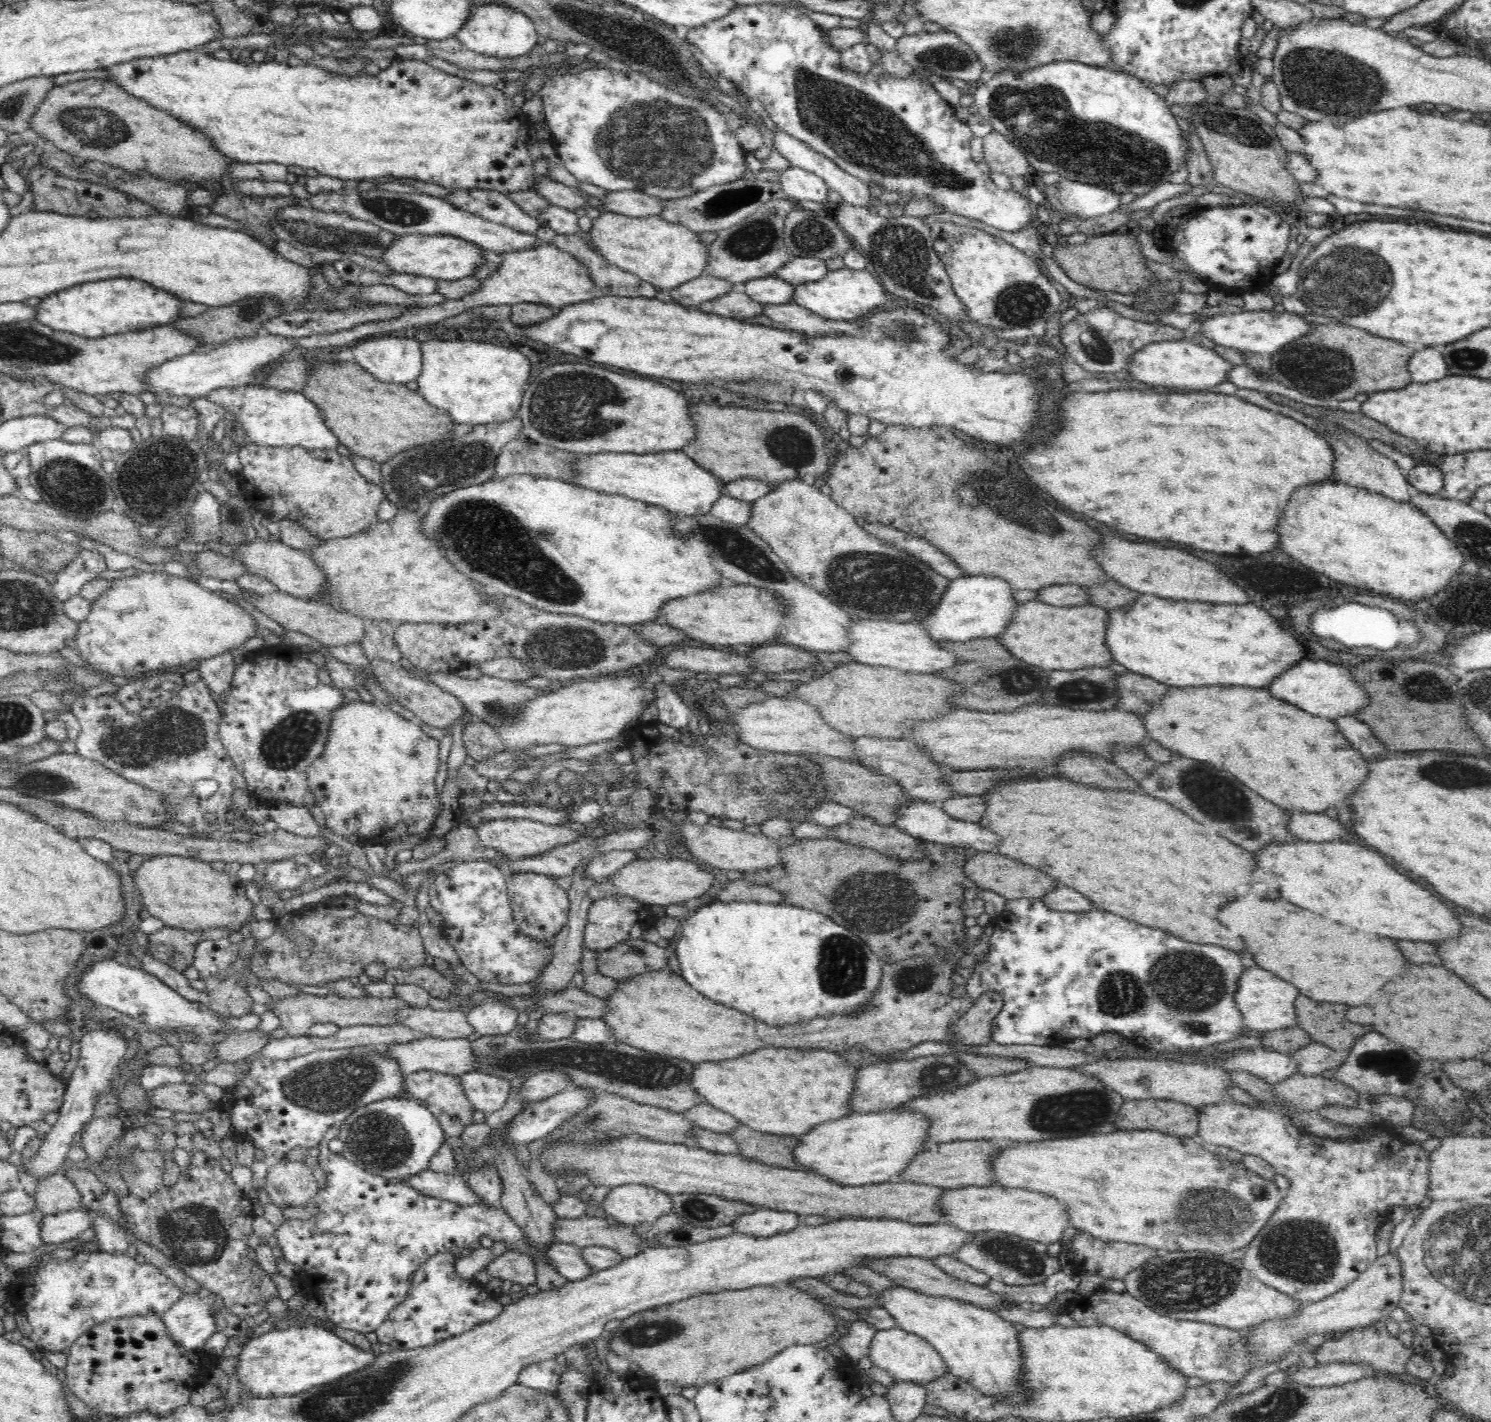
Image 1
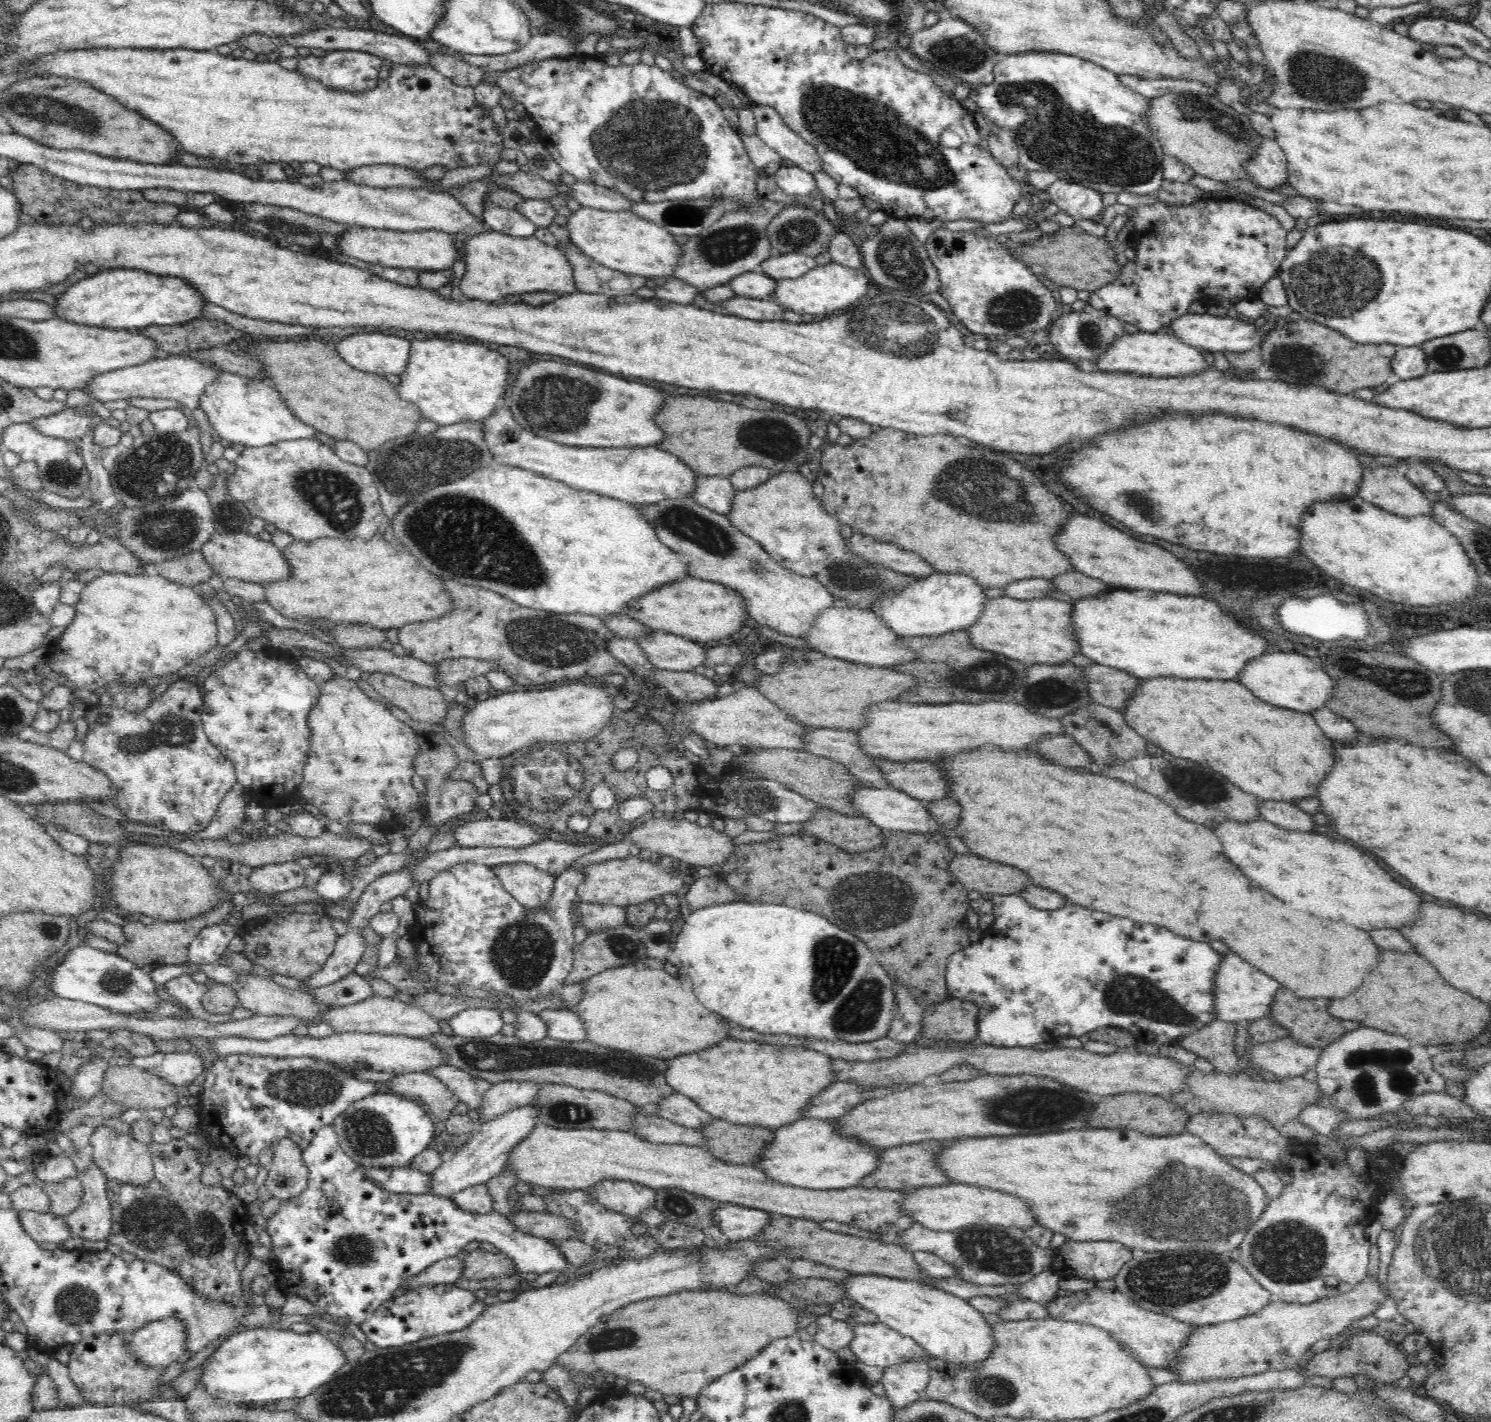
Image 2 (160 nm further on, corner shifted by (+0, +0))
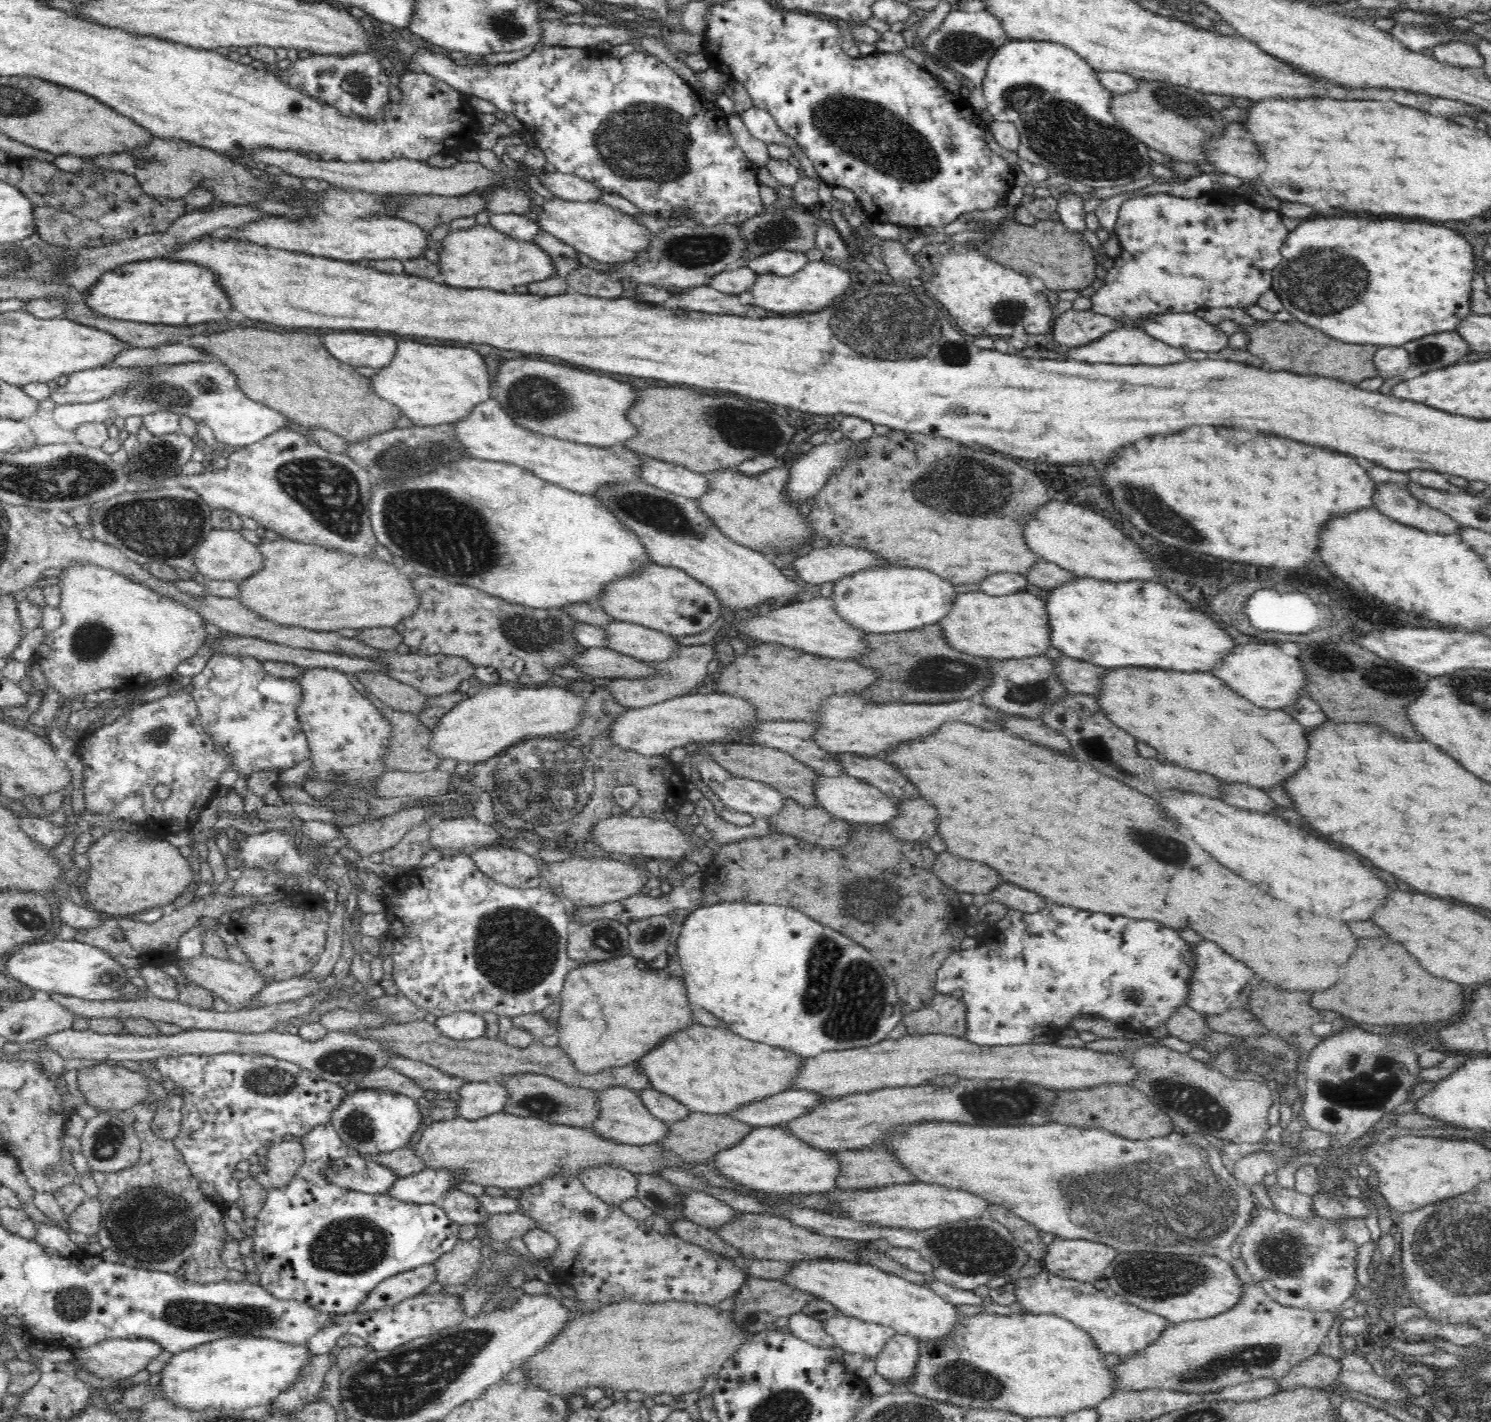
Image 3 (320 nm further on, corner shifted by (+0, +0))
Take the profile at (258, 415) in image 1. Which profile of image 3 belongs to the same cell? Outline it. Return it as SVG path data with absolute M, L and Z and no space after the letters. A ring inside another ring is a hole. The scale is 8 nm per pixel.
M220 360L188 362L188 364L160 364L148 366L153 378L144 385L131 389L126 395L114 399L99 400L88 404L58 405L52 414L56 427L66 432L76 431L82 424L102 422L107 419L122 419L128 416L146 416L154 412L174 412L188 416L196 424L206 424L215 438L229 449L248 447L276 432L288 430L288 418L269 406L249 398L236 373L230 371Z

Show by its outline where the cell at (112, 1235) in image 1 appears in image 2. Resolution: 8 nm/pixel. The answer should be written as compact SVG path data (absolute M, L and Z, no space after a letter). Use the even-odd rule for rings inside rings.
M91 1163L77 1177L83 1184L80 1206L64 1217L74 1235L86 1240L102 1240L110 1243L112 1236L112 1205L108 1198L108 1175L100 1165Z

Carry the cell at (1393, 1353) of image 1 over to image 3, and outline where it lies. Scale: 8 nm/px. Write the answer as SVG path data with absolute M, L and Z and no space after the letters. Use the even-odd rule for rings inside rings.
M1317 1353L1294 1366L1286 1376L1280 1378L1280 1390L1296 1387L1329 1389L1338 1385L1341 1373L1341 1359Z

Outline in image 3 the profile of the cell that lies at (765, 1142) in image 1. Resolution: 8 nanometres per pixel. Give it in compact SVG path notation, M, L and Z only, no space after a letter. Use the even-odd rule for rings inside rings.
M692 1112L688 1118L674 1123L670 1122L668 1125L672 1129L671 1136L656 1144L672 1149L676 1155L686 1161L696 1161L698 1163L714 1162L720 1152L730 1150L742 1143L755 1128L754 1125L736 1119L731 1115L710 1115L698 1112Z

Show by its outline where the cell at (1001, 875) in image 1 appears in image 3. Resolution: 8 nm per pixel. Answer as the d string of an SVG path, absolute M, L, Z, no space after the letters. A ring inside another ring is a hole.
M946 851L940 853L934 868L941 882L964 896L990 894L1002 885L998 870L988 864L966 860Z

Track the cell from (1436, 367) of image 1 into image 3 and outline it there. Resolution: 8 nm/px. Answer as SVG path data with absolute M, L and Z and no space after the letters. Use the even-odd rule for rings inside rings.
M1380 347L1374 356L1374 363L1384 380L1415 372L1415 366L1406 347Z

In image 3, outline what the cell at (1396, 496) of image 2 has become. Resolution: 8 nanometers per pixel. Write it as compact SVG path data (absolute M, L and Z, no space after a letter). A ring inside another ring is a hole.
M1401 482L1375 483L1372 502L1381 514L1424 531L1457 534L1457 528L1461 527L1444 512L1412 495L1406 484Z

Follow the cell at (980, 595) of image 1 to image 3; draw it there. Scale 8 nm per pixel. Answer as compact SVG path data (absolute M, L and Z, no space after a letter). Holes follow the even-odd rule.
M890 566L886 568L870 568L856 574L850 574L836 581L830 599L836 603L838 613L852 625L866 630L868 633L894 634L910 632L930 627L948 618L954 610L954 602L960 596L952 581L946 580L936 573L920 568Z

